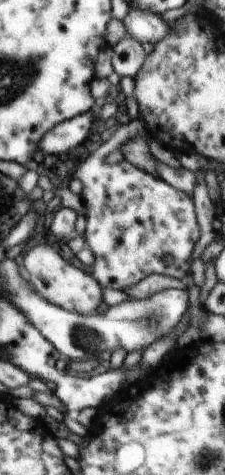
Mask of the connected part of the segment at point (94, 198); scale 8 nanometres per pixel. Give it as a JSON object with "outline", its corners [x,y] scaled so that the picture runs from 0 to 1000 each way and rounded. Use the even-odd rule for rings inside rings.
{"outline":[[[613,248],[529,263],[418,307],[404,324],[382,324],[351,335],[356,343],[338,347],[338,362],[320,368],[324,375],[364,381],[364,421],[382,438],[378,509],[422,543],[400,575],[453,606],[556,613],[671,575],[756,579],[800,589],[849,575],[853,531],[889,499],[889,476],[844,406],[747,389],[720,375],[693,377],[671,364],[596,352],[560,337],[516,345],[471,339],[493,318],[524,318],[560,297],[587,297],[613,284],[649,282],[649,276],[640,257]],[[742,539],[769,541],[756,558],[729,554],[729,543]]]}

